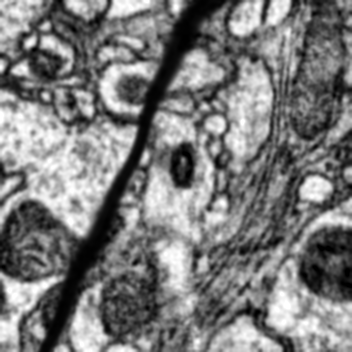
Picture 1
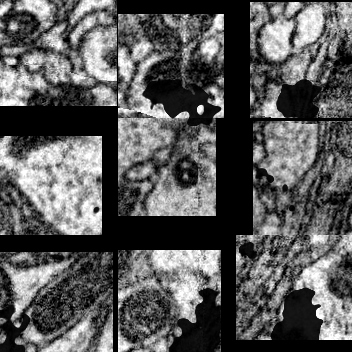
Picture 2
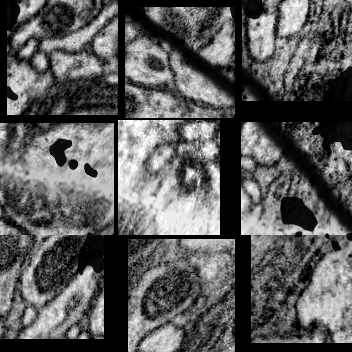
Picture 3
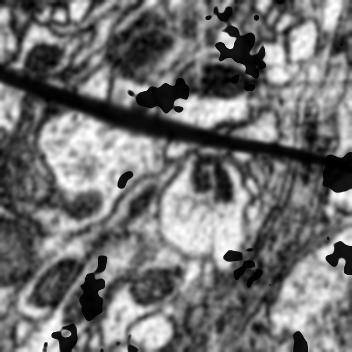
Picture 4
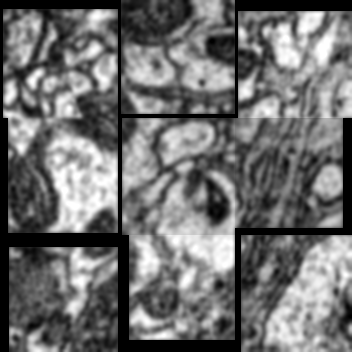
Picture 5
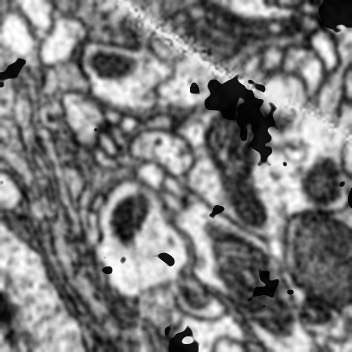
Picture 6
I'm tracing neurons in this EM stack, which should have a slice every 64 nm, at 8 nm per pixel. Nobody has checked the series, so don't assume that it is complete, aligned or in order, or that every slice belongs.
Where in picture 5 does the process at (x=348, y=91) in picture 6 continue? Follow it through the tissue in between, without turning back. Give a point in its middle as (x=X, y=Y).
(x=11, y=92)

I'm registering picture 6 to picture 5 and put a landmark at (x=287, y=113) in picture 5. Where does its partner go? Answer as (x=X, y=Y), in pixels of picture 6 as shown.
(x=56, y=108)

